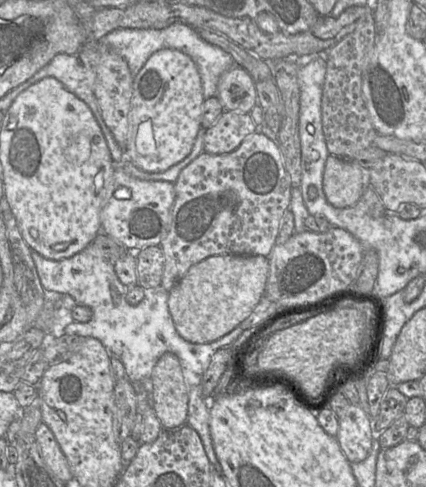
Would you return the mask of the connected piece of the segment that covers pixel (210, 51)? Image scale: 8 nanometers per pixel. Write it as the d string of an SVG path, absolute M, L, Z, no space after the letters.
M175 22L163 29L119 28L106 34L99 41L119 54L128 64L132 77L136 76L148 58L161 49L176 49L187 54L196 64L202 81L204 99L217 96L221 75L235 64L232 57L221 48L204 41L193 27Z

